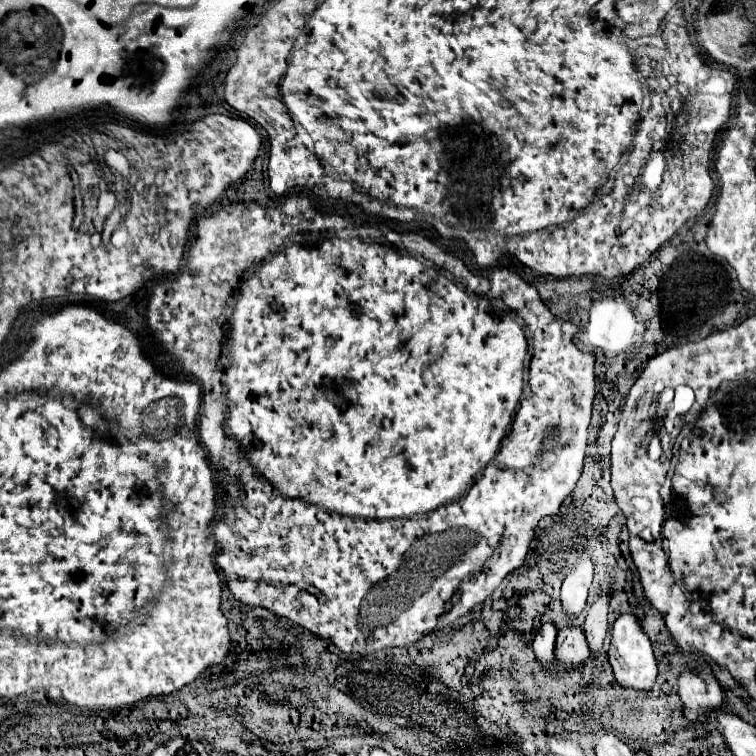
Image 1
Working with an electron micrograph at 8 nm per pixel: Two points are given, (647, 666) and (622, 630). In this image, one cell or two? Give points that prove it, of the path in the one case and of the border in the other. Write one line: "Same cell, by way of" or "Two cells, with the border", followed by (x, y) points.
Same cell, by way of (627, 651)

